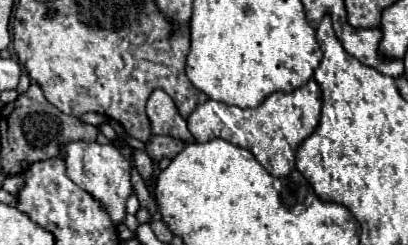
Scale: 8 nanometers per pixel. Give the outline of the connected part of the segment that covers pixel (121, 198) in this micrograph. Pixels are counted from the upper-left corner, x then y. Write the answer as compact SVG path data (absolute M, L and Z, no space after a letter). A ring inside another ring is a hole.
M70 141L60 147L64 153L66 175L84 191L90 191L94 199L102 201L102 205L110 211L110 217L118 225L126 215L126 199L132 191L130 181L130 163L122 157L122 153L114 145L100 145L98 141Z

